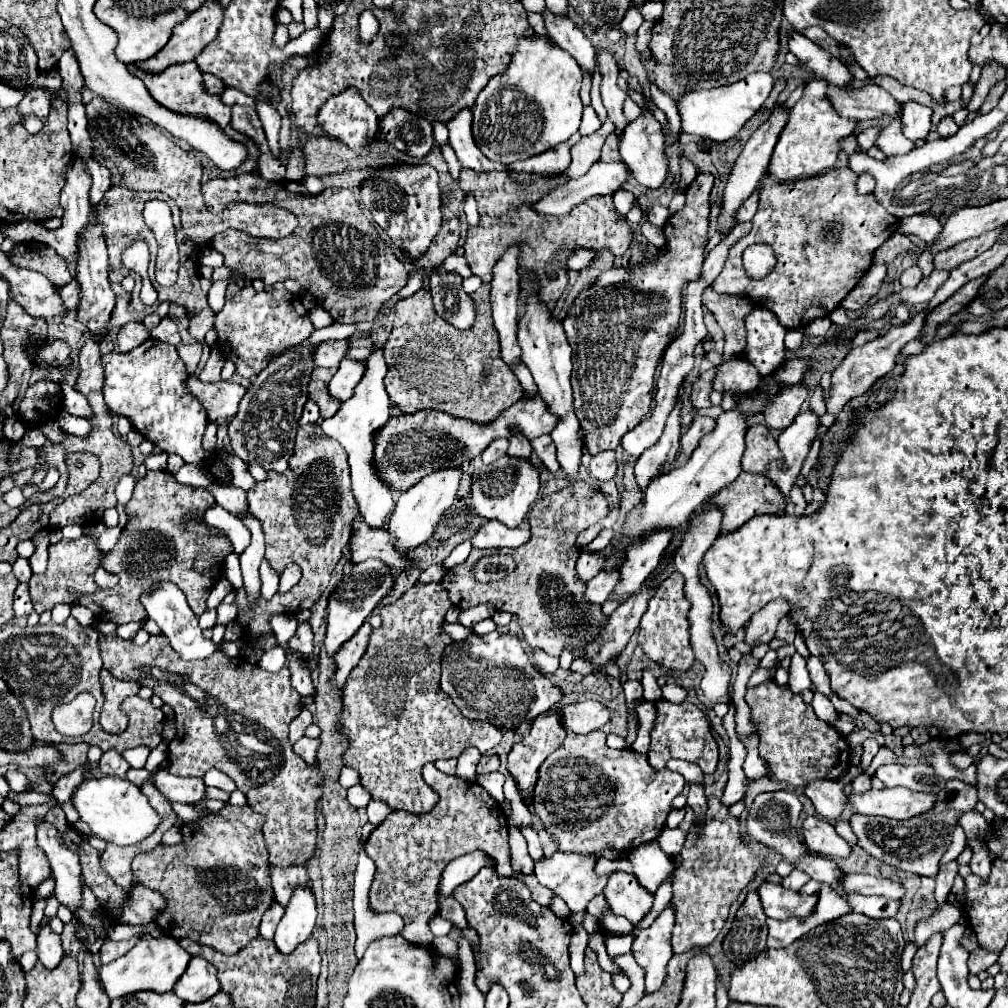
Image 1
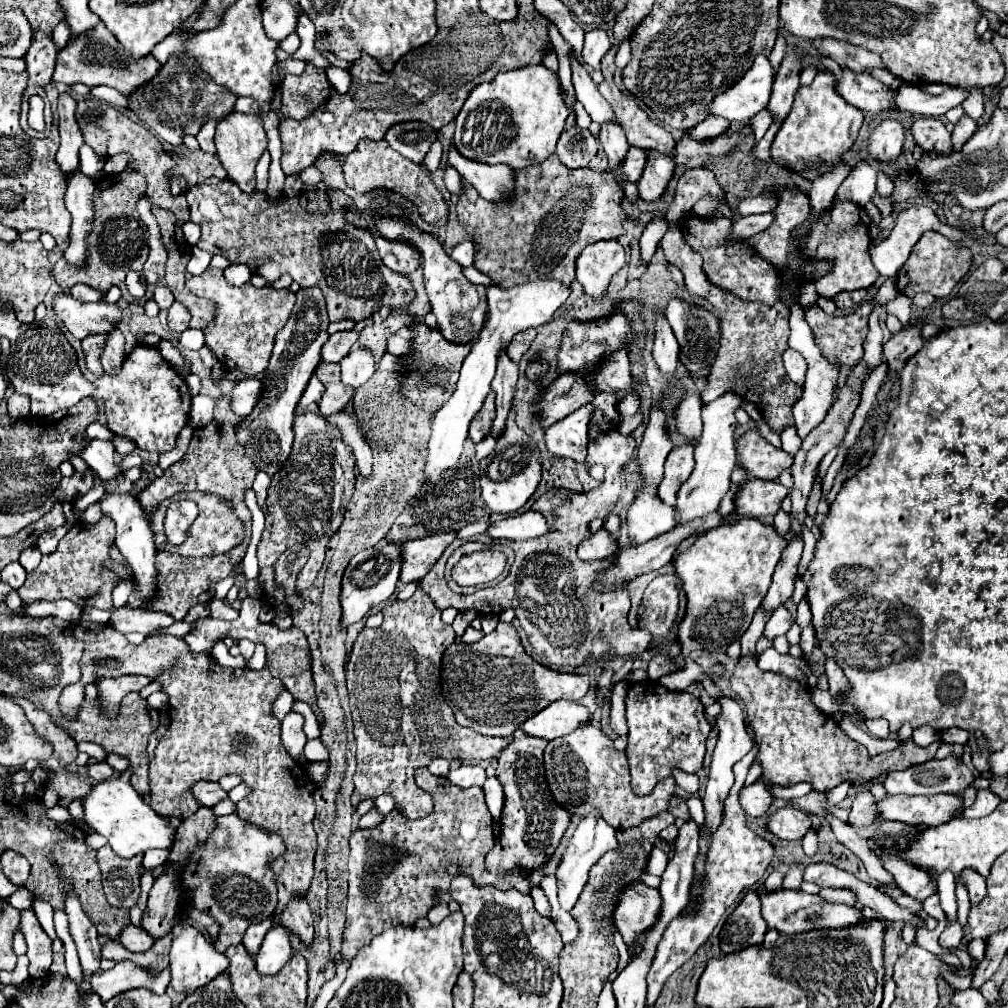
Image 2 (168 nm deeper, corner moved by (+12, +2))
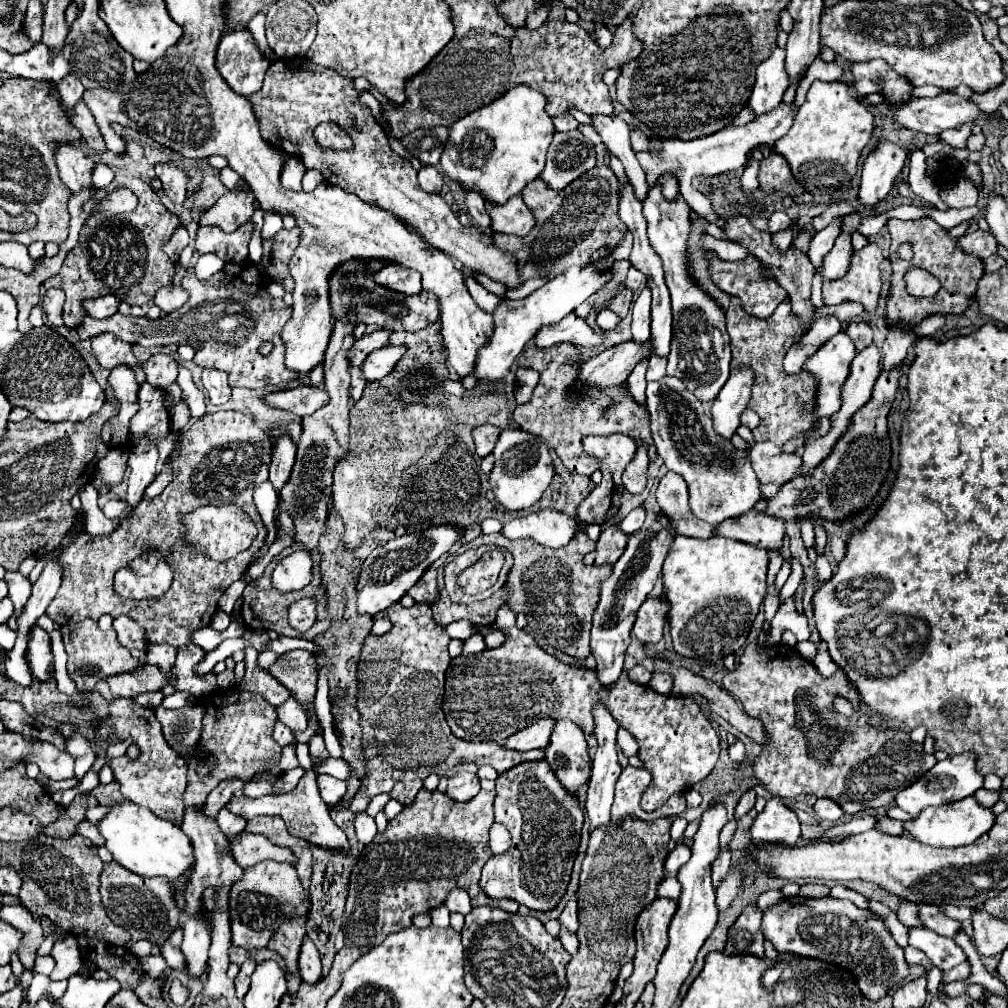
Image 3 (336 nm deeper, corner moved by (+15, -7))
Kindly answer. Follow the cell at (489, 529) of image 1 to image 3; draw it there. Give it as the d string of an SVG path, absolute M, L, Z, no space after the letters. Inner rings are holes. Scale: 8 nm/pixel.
M534 511L524 517L510 519L502 527L502 535L510 541L514 539L532 539L538 545L544 547L564 547L576 533L578 523L574 517L568 517L566 513L560 511Z

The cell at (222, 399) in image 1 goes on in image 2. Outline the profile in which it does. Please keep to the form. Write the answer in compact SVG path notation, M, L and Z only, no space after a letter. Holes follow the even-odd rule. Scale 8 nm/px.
M245 378L245 380L237 382L237 386L233 388L233 400L231 400L233 412L239 416L249 414L259 404L261 394L263 394L263 382L261 380Z

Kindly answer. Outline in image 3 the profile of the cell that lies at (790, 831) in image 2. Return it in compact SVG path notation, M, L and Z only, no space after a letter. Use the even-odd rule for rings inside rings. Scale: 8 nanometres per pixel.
M772 797L766 801L766 807L754 819L750 827L750 837L754 841L780 843L788 847L796 847L802 833L800 821L792 809L788 809L780 799Z

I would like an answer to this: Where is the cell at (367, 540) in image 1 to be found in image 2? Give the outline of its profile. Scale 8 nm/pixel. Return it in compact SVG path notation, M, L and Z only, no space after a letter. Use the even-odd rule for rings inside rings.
M437 532L421 540L411 540L403 544L403 570L401 582L421 582L423 574L441 558L443 550L457 538L457 532Z

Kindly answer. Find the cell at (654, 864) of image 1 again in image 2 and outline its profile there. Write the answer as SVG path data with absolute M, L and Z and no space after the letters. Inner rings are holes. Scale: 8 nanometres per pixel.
M655 846L651 852L651 858L649 858L649 864L647 864L647 874L661 876L663 870L667 868L667 862L669 862L667 852L663 852L659 846Z

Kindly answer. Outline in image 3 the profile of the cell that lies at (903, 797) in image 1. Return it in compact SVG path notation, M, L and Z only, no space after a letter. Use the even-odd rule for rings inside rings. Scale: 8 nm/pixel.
M974 797L960 799L956 803L940 805L940 807L926 807L920 811L918 817L904 821L904 831L912 835L916 841L932 845L932 847L960 847L974 843L986 831L990 831L994 823L994 813L988 807L982 807L974 801Z

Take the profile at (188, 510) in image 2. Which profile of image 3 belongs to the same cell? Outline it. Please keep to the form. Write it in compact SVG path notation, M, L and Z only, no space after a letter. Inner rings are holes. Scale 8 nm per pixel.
M218 411L204 415L184 429L180 443L182 449L172 463L174 479L158 497L144 497L130 523L120 523L108 537L82 533L60 553L58 561L62 565L62 585L58 595L48 605L48 615L58 625L66 625L70 619L98 621L104 613L112 617L128 615L146 631L150 641L170 643L172 647L188 645L190 633L210 625L214 613L218 611L218 599L222 593L242 577L248 563L254 559L254 551L264 545L266 527L262 525L252 503L252 493L262 481L268 479L272 437L258 429L246 413ZM208 503L236 503L248 511L258 527L258 537L252 541L252 547L228 563L212 563L210 559L180 547L180 515L184 515L184 511L192 511L192 507ZM146 549L156 549L168 559L168 565L174 571L172 587L162 597L154 599L122 599L114 591L114 575Z

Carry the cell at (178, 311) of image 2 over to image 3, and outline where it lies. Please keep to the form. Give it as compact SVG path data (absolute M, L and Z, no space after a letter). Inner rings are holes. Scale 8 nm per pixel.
M188 269L182 283L192 295L190 301L174 313L164 315L156 321L150 321L148 317L126 317L122 313L116 313L108 319L92 319L90 315L86 315L76 327L78 337L86 341L102 333L114 333L118 339L130 345L140 343L144 347L188 343L196 349L194 362L203 368L226 371L230 387L264 389L268 385L282 385L298 377L284 367L284 345L280 343L280 331L292 311L288 307L286 315L286 305L282 299L270 297L258 285L248 287L240 281L240 277L228 275L224 271L214 273L206 281L198 281ZM264 341L274 341L274 349L268 355L260 353L260 345Z

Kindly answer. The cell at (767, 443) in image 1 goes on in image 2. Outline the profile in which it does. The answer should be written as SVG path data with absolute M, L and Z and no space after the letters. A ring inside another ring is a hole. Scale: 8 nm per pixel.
M747 430L737 440L737 454L749 476L777 480L793 462L793 456L769 444L757 430Z

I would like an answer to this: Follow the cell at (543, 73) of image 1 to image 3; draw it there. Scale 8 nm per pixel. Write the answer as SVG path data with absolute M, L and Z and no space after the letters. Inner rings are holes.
M526 85L508 89L502 97L484 105L450 127L442 151L442 169L462 187L478 191L492 203L506 203L518 195L526 183L534 181L546 163L546 151L556 133L552 117L546 113L546 97Z

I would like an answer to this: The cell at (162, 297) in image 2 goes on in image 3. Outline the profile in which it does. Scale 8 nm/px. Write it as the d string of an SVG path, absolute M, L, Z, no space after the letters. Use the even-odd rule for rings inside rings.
M170 285L170 287L160 287L154 295L154 303L162 309L162 313L172 313L180 305L188 301L188 293L180 285Z

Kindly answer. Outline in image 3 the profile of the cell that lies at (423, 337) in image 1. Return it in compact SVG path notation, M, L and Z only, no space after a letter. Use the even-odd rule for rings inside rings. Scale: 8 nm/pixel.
M480 425L472 433L474 433L474 443L476 443L476 455L486 457L494 449L500 429L496 425Z

